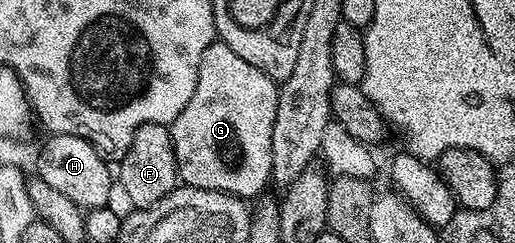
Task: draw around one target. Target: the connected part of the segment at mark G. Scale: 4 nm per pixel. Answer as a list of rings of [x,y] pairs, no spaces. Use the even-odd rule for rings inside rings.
[[[216,42],[208,46],[205,54],[201,58],[201,66],[197,74],[197,86],[193,90],[193,98],[189,98],[189,102],[185,106],[185,110],[181,110],[181,114],[177,114],[177,118],[169,125],[171,130],[171,141],[173,142],[173,150],[175,151],[175,161],[179,167],[179,180],[184,185],[192,188],[204,188],[206,191],[226,192],[233,190],[234,194],[242,198],[250,198],[249,196],[258,197],[269,179],[272,177],[271,170],[271,139],[273,138],[274,118],[277,117],[277,104],[280,89],[277,84],[270,80],[267,72],[257,70],[257,66],[253,66],[249,62],[245,62],[245,58],[241,58],[241,54],[237,54],[228,44]]]

